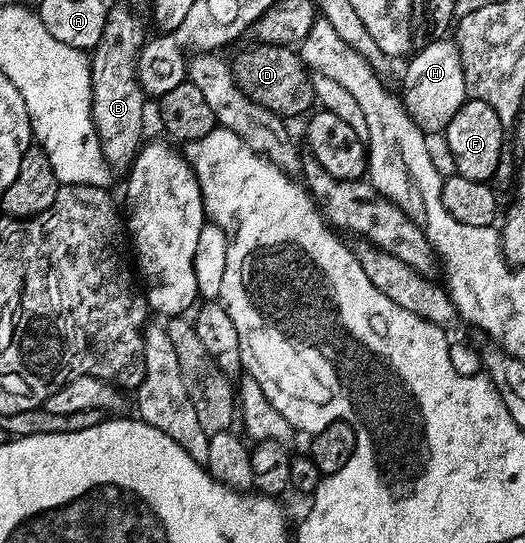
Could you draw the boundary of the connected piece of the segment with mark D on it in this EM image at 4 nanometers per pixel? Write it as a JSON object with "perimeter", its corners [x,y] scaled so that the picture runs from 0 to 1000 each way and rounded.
{"perimeter":[[[490,77],[484,83],[484,88],[455,98],[440,110],[444,142],[453,160],[486,190],[499,192],[524,212],[537,217],[573,212],[579,215],[598,197],[600,186],[596,182],[596,140],[581,123],[571,101],[550,85],[503,77]]]}

